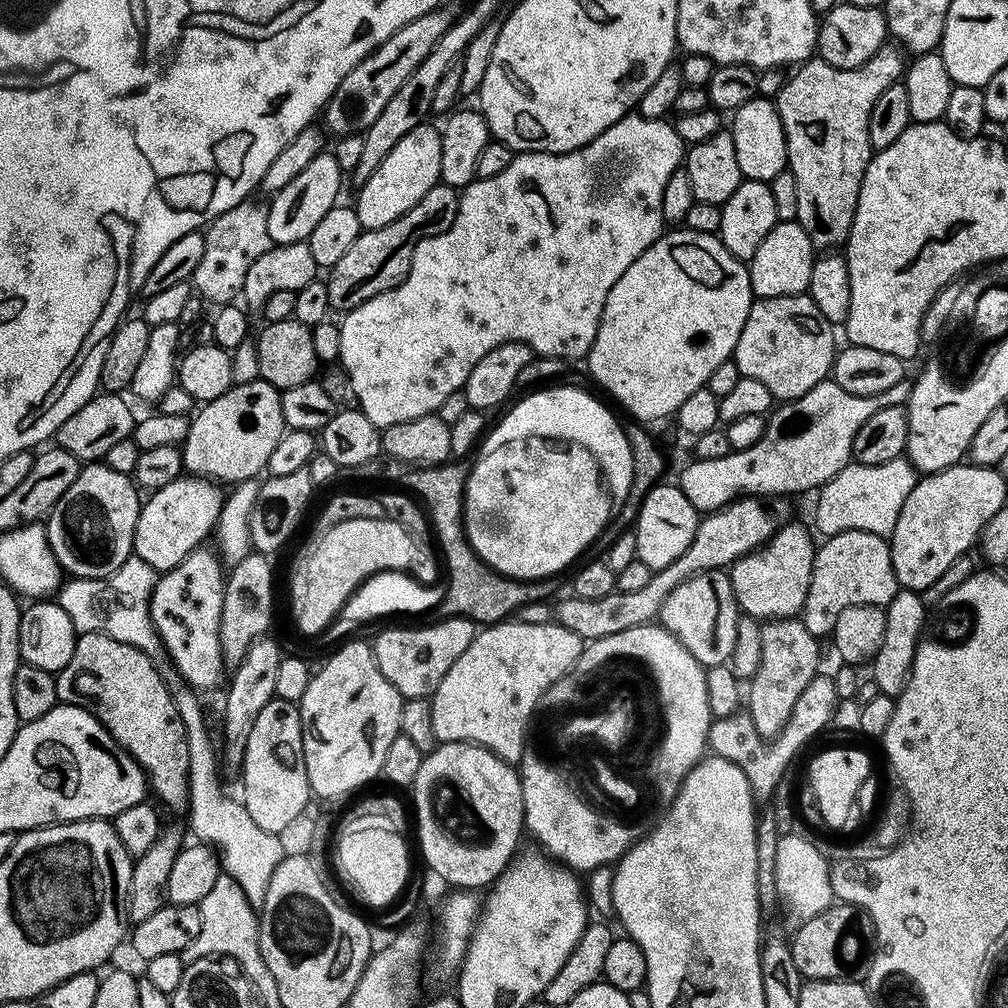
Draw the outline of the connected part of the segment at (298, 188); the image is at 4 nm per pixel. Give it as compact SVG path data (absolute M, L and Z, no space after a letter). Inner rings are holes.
M325 150L314 158L314 162L309 162L291 182L286 182L282 190L275 192L271 197L272 204L267 205L266 218L266 226L270 229L273 245L305 243L308 236L314 234L314 226L318 226L320 219L336 207L341 199L340 179L342 173L335 155Z

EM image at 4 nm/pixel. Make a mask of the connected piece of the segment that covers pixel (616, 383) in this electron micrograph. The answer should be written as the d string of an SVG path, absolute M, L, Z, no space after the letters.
M685 226L679 230L665 231L635 260L630 270L626 270L626 274L622 274L622 278L614 282L614 290L606 294L606 306L602 310L598 334L594 338L592 349L588 351L586 365L588 364L589 370L592 371L593 378L632 415L632 418L640 422L649 422L648 420L660 420L663 416L671 417L678 410L678 406L686 402L688 395L705 387L714 370L718 370L724 361L735 353L742 326L746 326L746 318L753 303L752 283L745 261L734 258L734 254L730 254L730 250L726 250L726 246L720 241L719 235L694 232Z

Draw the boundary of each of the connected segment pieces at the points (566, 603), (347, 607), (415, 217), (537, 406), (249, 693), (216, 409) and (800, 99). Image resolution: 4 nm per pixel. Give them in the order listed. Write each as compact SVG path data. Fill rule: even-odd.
M741 498L733 500L725 508L707 513L696 525L696 537L692 545L684 551L682 558L670 562L670 566L653 571L650 582L642 586L642 590L619 590L606 594L606 598L578 598L568 594L554 608L555 619L566 630L574 630L581 640L591 642L598 638L606 638L610 634L618 634L622 630L630 630L634 626L651 624L660 615L662 602L683 580L689 580L700 572L714 572L727 569L734 561L754 552L760 545L773 536L778 527L778 519L767 508L760 498Z
M378 572L364 581L352 593L351 598L344 604L340 616L324 630L323 639L326 638L336 644L352 634L350 632L353 630L354 624L360 624L388 614L416 614L430 608L435 609L444 600L445 590L446 586L443 583L437 582L433 585L424 585L413 579L408 573Z
M441 182L435 184L413 208L406 210L406 214L402 214L394 222L381 228L361 231L354 246L350 246L350 250L346 250L346 254L342 254L342 258L338 258L338 262L327 273L331 307L335 311L337 308L340 314L347 314L353 308L362 306L362 302L398 287L406 274L410 274L414 246L418 246L422 238L430 238L434 234L450 230L458 214L459 201L460 192Z
M548 386L543 390L532 390L525 395L528 396L525 400L517 399L507 409L509 412L501 418L500 425L493 432L491 429L487 433L486 440L489 440L487 443L492 446L506 446L506 442L518 442L527 436L541 436L544 440L558 440L569 444L588 442L588 446L600 458L604 456L604 468L610 474L610 478L614 478L616 482L616 496L604 496L604 504L608 504L608 512L604 512L604 520L610 524L625 502L622 494L629 494L630 484L633 482L633 454L628 454L630 448L626 448L629 444L627 431L590 393L583 392L580 388L560 387Z
M269 638L256 640L245 654L245 658L235 667L235 674L224 696L224 728L228 731L228 760L239 765L244 759L246 742L250 738L250 730L254 730L254 722L258 722L258 714L266 710L272 700L277 699L275 687L282 659L282 652Z
M258 379L245 384L233 384L226 394L207 401L201 407L204 409L191 417L188 426L182 445L184 472L224 486L257 479L259 472L263 473L267 469L270 454L274 454L274 446L278 446L286 431L281 395L281 389Z
M891 47L879 48L875 56L871 56L861 68L835 68L819 58L809 59L793 71L797 72L781 86L780 93L774 96L788 143L788 168L797 182L795 221L802 226L802 230L806 230L813 249L836 250L839 249L836 248L839 244L840 247L847 245L858 206L858 194L862 190L862 178L874 155L868 133L870 114L874 110L874 102L878 102L881 94L901 79L906 68L906 60L903 60L905 57L895 47Z

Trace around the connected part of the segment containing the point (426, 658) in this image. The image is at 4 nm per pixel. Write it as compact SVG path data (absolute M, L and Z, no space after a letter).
M453 616L432 624L429 628L388 628L372 644L378 670L386 674L390 686L398 690L405 701L431 697L438 682L446 678L446 670L462 658L466 646L476 636L478 628L463 616Z

